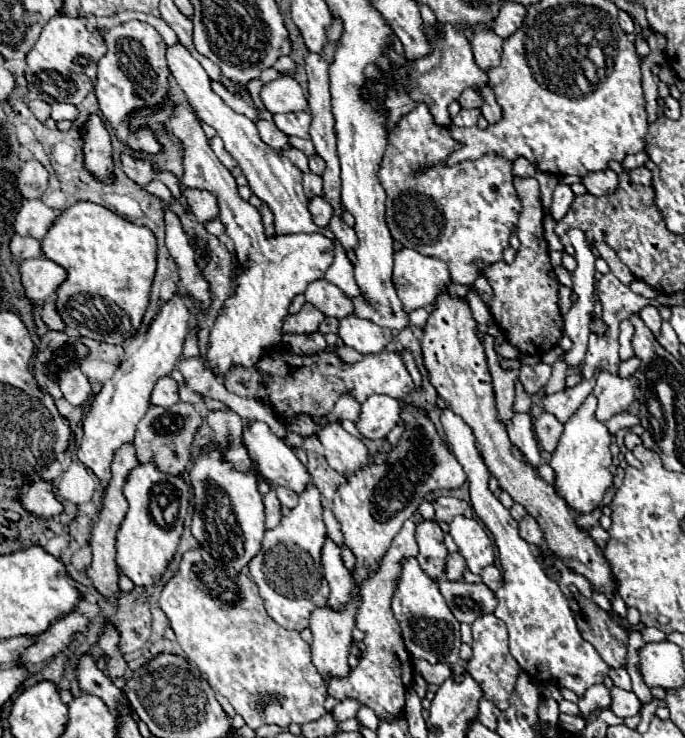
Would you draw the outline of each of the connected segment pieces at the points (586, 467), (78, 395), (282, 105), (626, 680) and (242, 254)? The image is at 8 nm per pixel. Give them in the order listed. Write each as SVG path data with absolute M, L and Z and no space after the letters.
M589 394L581 404L581 408L565 424L559 446L553 452L553 458L549 462L551 468L557 472L555 488L559 496L563 496L565 502L579 514L593 512L601 504L605 490L613 486L613 474L609 472L611 434L607 426L601 420L597 420L595 410L597 410L597 396Z
M79 368L65 372L59 386L63 390L63 398L73 406L83 406L91 394L91 384Z
M291 76L263 84L261 100L267 106L267 110L273 114L277 114L277 112L299 112L299 110L309 108L301 86Z
M611 668L609 670L609 676L611 676L611 680L613 680L615 686L619 686L623 690L631 690L631 678L629 678L629 674L627 674L625 668L619 668L619 670Z
M177 106L171 118L173 134L183 140L185 148L185 174L181 178L183 188L207 188L219 196L219 220L225 224L229 238L235 242L237 264L245 266L247 272L233 276L237 284L235 294L225 300L223 312L215 320L215 326L209 334L209 348L203 356L209 370L217 376L225 376L225 372L233 364L241 364L249 368L257 364L257 360L269 350L281 344L283 338L283 320L289 314L289 304L297 294L303 294L307 286L327 272L331 266L331 248L333 242L323 234L289 234L275 236L267 240L263 232L263 222L259 210L245 202L237 194L237 184L231 172L217 160L207 144L207 136L201 130L199 118L189 110L189 106Z

